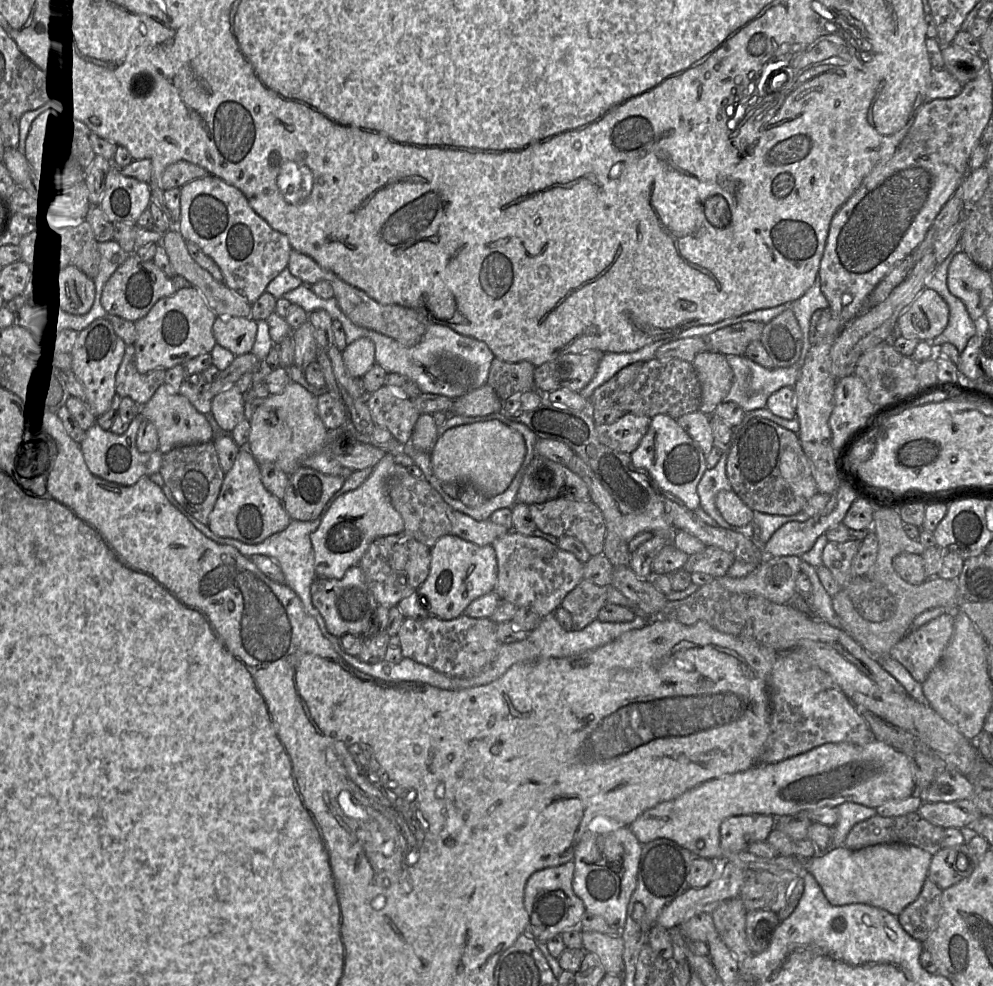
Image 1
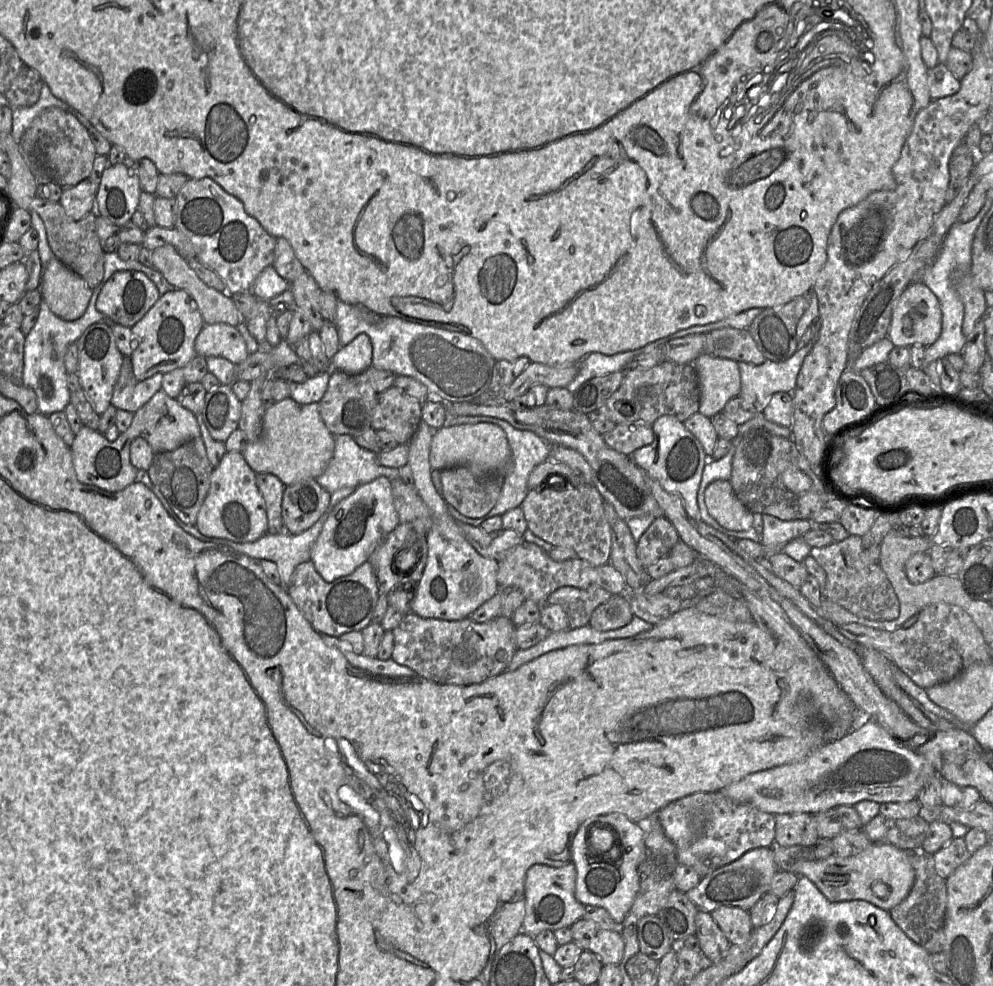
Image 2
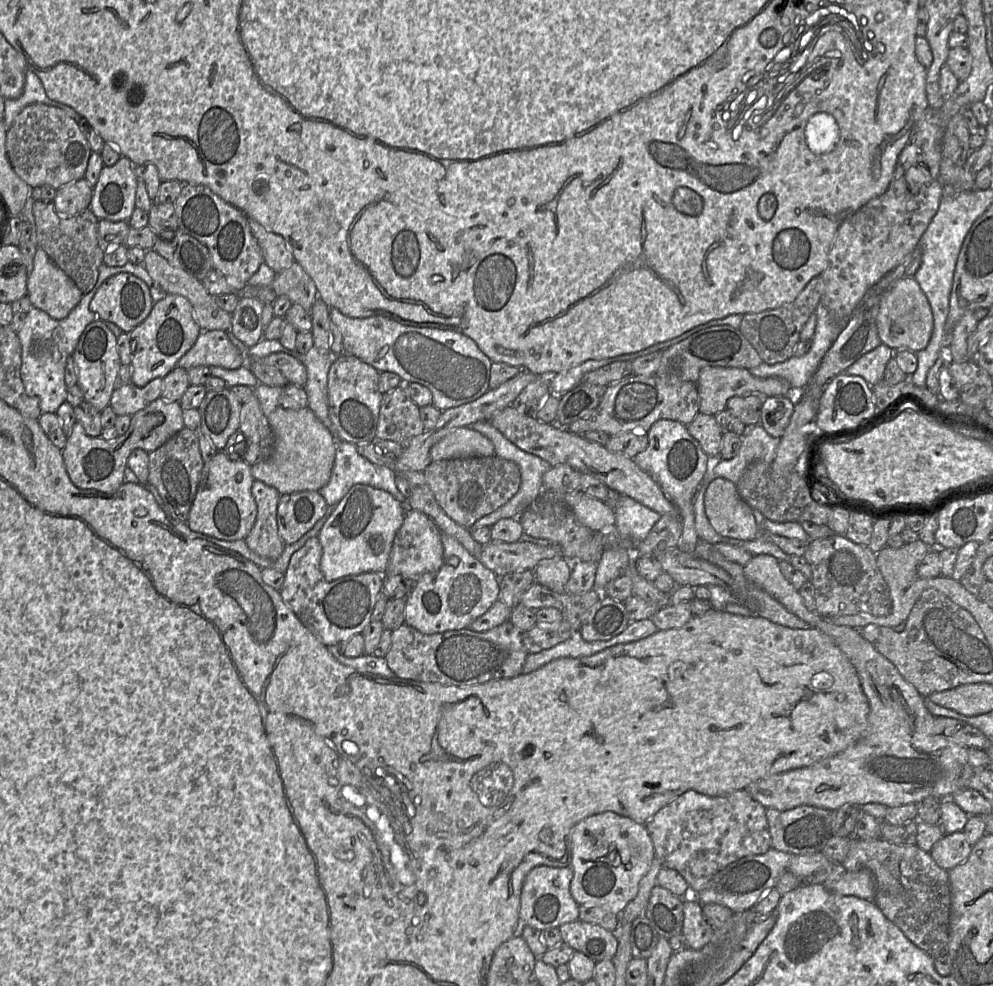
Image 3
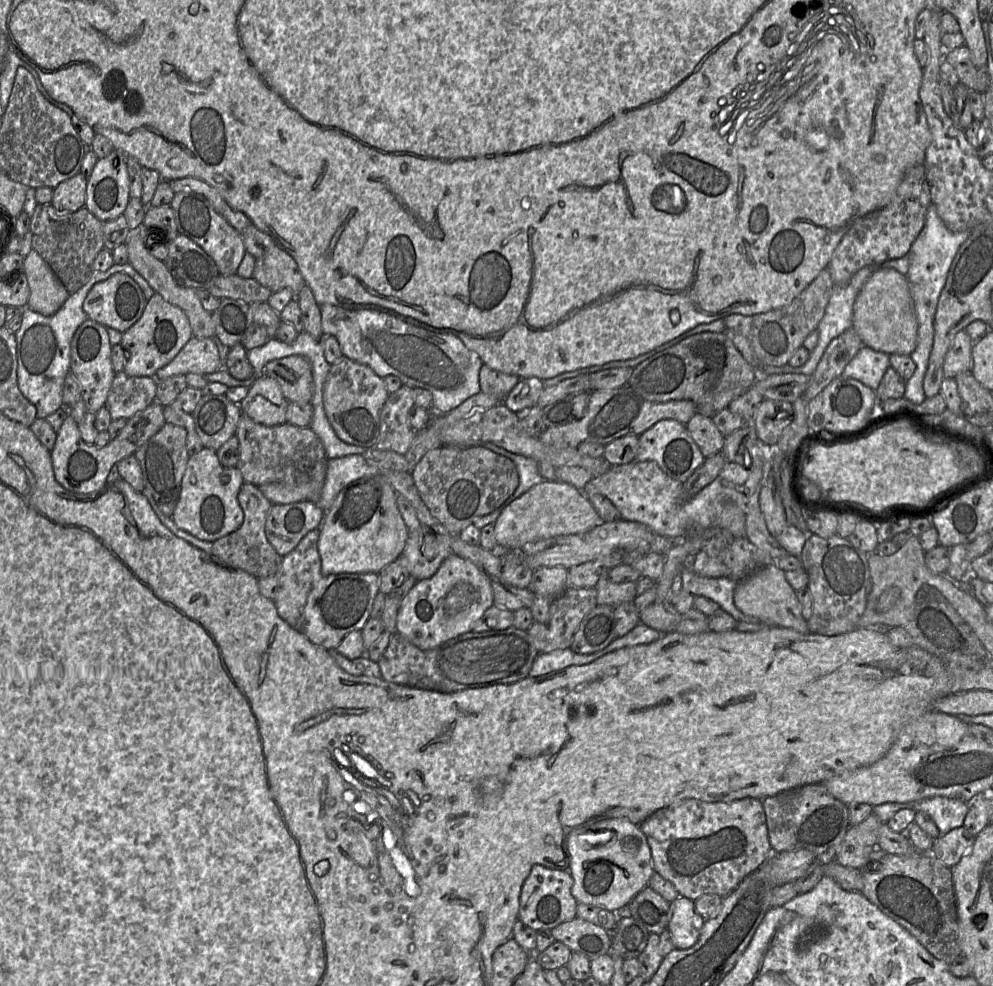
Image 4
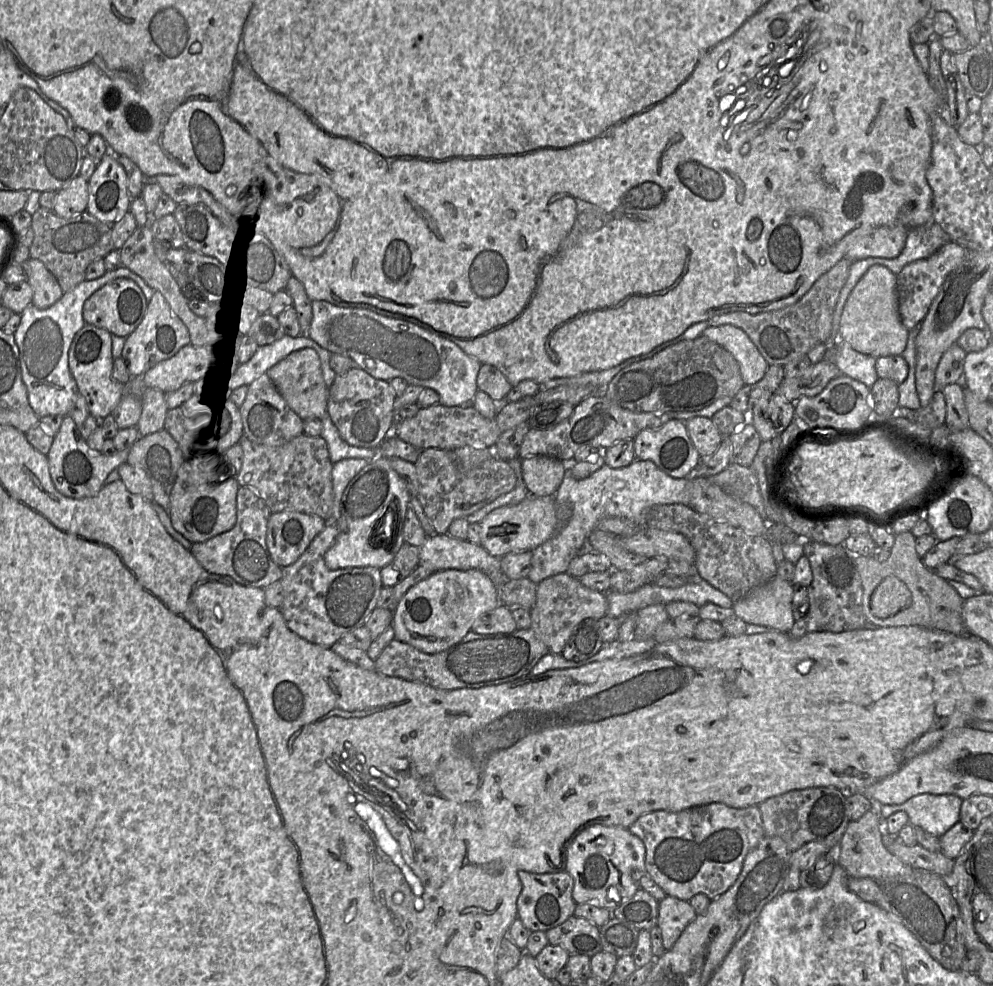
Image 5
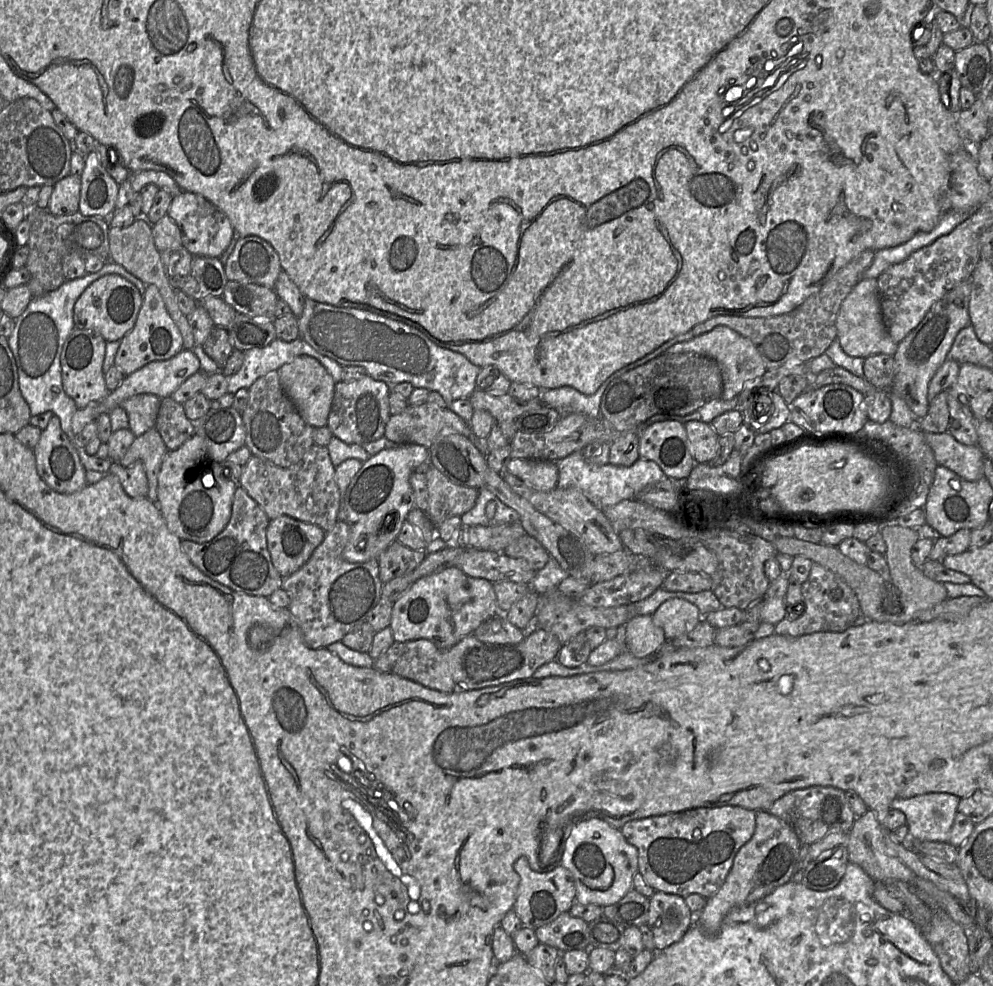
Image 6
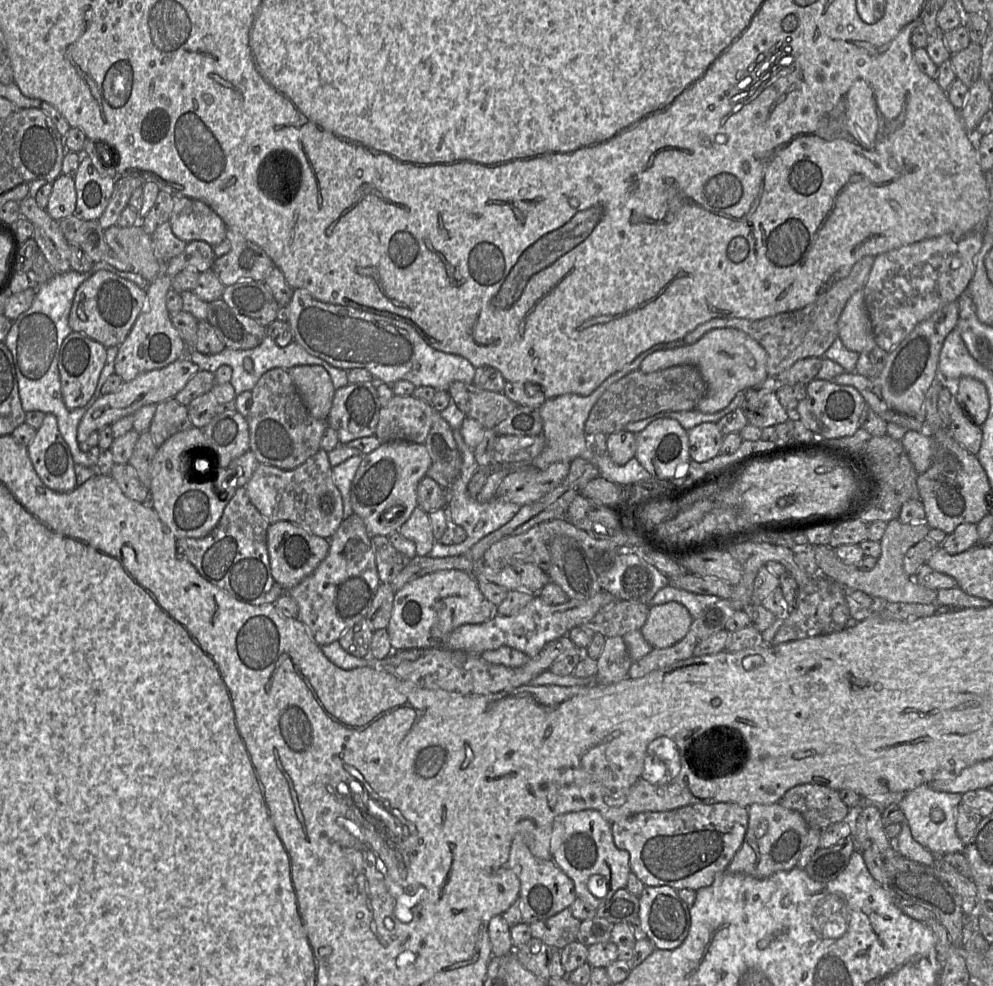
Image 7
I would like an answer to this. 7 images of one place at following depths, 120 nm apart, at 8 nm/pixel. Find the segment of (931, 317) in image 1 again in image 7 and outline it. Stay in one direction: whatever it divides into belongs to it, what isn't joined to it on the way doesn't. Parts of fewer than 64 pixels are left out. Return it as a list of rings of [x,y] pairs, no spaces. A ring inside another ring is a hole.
[[[863,289],[857,290],[847,301],[839,316],[837,329],[839,339],[848,350],[861,353],[876,347]]]

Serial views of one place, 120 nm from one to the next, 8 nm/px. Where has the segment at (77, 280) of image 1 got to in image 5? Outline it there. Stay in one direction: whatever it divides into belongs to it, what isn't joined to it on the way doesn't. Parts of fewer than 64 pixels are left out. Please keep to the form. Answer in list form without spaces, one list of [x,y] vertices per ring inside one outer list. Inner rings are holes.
[[[29,258],[24,263],[19,263],[24,265],[24,270],[27,274],[27,281],[33,289],[32,304],[39,309],[46,309],[57,302],[63,295],[63,291],[53,276],[53,274],[45,267],[45,265],[33,258]]]

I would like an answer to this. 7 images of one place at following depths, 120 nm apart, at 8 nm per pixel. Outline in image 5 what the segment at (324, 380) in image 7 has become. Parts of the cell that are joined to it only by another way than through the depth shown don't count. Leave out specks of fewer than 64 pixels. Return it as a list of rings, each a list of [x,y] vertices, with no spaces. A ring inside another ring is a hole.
[[[310,348],[293,352],[266,373],[288,406],[303,420],[322,419],[328,412],[329,387],[326,385],[318,354]]]

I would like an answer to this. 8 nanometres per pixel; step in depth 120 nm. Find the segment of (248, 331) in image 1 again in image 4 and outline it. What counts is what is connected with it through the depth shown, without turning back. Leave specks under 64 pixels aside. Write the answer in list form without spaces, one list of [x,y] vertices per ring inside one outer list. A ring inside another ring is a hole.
[[[192,338],[175,358],[157,370],[156,380],[188,373],[209,375],[222,369],[218,341],[215,338]]]

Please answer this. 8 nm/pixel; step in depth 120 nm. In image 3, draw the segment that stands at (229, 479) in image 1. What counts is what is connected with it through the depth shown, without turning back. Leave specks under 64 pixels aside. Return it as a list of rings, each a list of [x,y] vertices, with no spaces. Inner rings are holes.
[[[223,450],[218,451],[204,463],[201,480],[186,521],[187,526],[194,532],[222,540],[245,539],[257,517],[257,505],[251,491],[253,482],[249,464],[243,459],[230,460]]]

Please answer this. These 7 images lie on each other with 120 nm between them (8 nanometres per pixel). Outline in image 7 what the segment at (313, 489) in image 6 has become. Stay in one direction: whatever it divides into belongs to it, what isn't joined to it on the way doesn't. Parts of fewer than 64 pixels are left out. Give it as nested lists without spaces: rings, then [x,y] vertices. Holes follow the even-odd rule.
[[[322,448],[294,469],[282,470],[275,466],[259,464],[244,487],[253,506],[270,524],[288,521],[316,536],[330,539],[343,521],[342,497],[333,481],[332,466],[329,463],[328,454]]]

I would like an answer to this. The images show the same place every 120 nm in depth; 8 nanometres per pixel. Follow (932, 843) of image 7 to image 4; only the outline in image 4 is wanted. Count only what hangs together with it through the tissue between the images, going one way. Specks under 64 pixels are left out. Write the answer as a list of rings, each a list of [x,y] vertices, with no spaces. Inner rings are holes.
[[[935,796],[917,801],[900,803],[900,809],[912,809],[927,814],[936,824],[939,834],[963,826],[968,804],[956,798]]]

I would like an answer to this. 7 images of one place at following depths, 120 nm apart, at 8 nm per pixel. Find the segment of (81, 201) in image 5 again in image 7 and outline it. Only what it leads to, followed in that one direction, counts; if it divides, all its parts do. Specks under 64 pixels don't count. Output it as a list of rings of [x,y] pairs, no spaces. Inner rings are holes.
[[[61,174],[53,181],[53,189],[49,197],[46,211],[60,221],[74,215],[77,202],[74,177]]]

